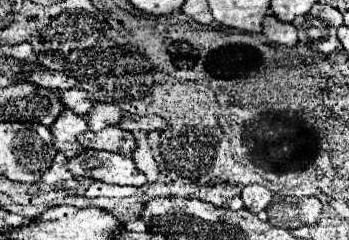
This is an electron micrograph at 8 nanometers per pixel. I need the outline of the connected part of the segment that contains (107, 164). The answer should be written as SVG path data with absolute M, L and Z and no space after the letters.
M84 150L80 156L74 156L66 162L66 168L74 176L94 178L106 184L122 184L122 186L142 186L146 184L146 176L136 168L132 158L114 154L114 152L98 152Z

